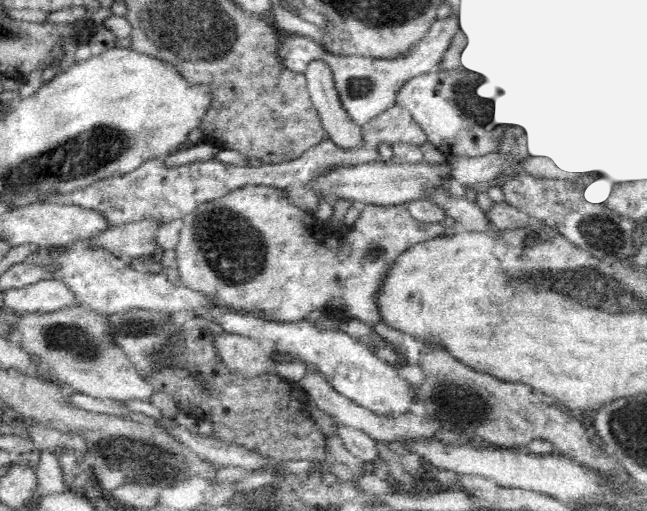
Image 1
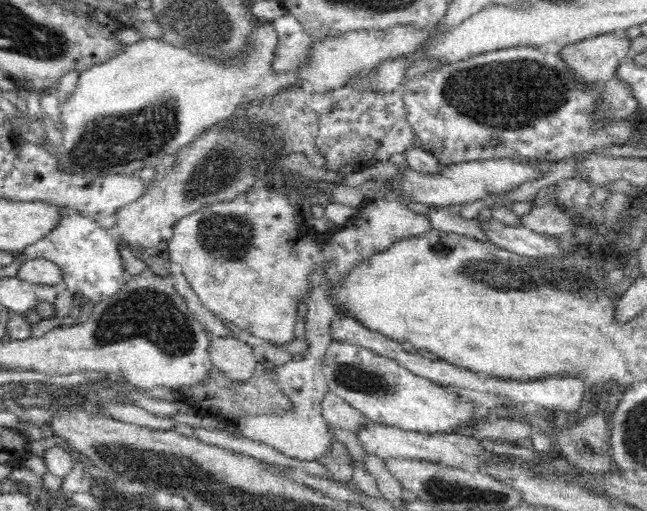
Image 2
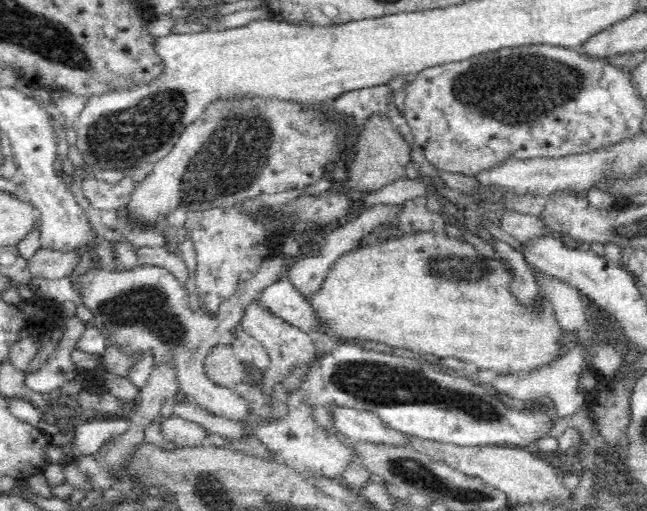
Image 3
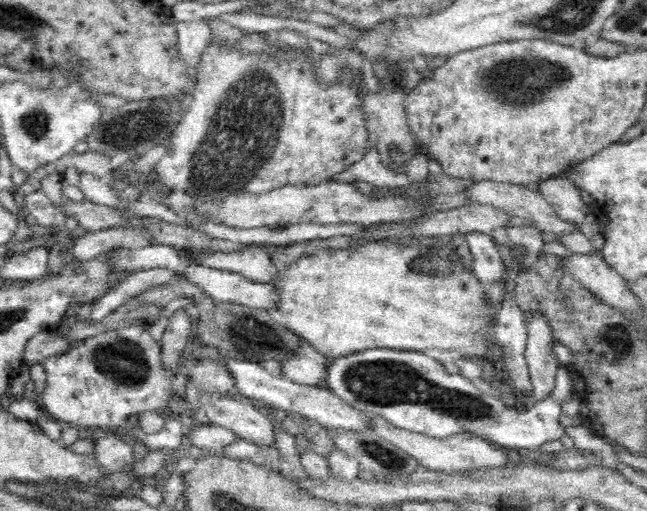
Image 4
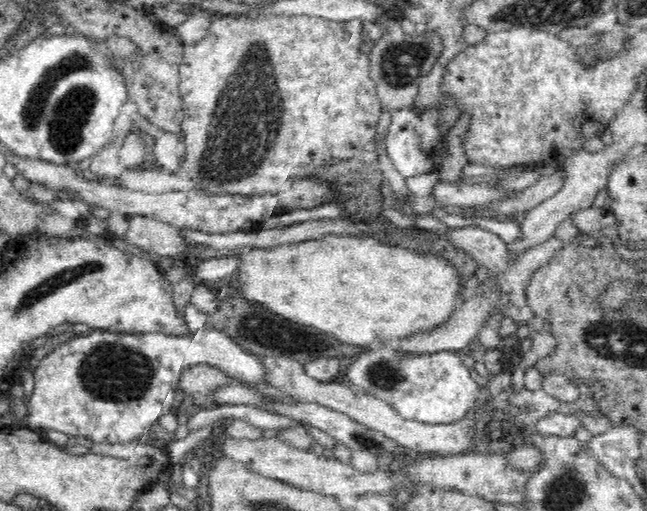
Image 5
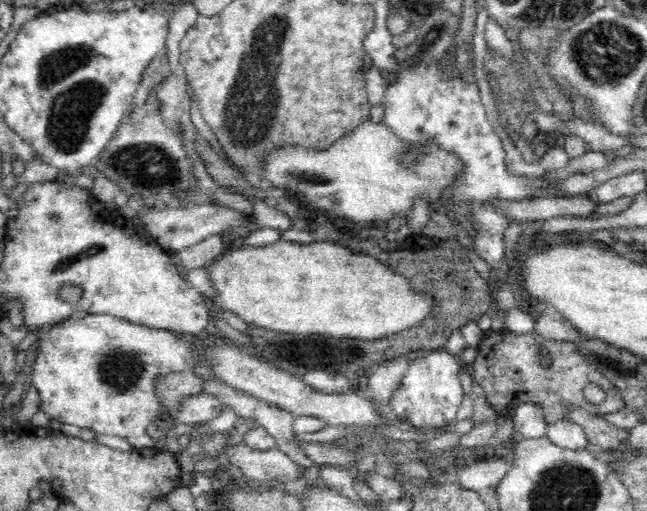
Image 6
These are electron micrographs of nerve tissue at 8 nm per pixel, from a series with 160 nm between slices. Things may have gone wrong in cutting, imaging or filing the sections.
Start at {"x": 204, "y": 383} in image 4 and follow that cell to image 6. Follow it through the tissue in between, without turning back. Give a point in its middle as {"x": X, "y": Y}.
{"x": 173, "y": 389}

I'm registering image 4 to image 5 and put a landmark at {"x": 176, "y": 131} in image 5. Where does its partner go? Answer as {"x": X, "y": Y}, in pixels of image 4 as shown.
{"x": 180, "y": 123}

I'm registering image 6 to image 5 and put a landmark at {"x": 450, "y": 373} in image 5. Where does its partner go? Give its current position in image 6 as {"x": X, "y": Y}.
{"x": 446, "y": 381}

